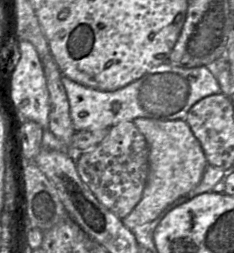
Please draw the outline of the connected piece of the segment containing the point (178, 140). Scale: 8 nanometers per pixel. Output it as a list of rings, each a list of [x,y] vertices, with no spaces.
[[[137,118],[135,126],[148,145],[148,173],[141,199],[132,211],[121,219],[131,230],[154,220],[169,204],[190,192],[201,180],[207,161],[198,139],[186,120]]]

